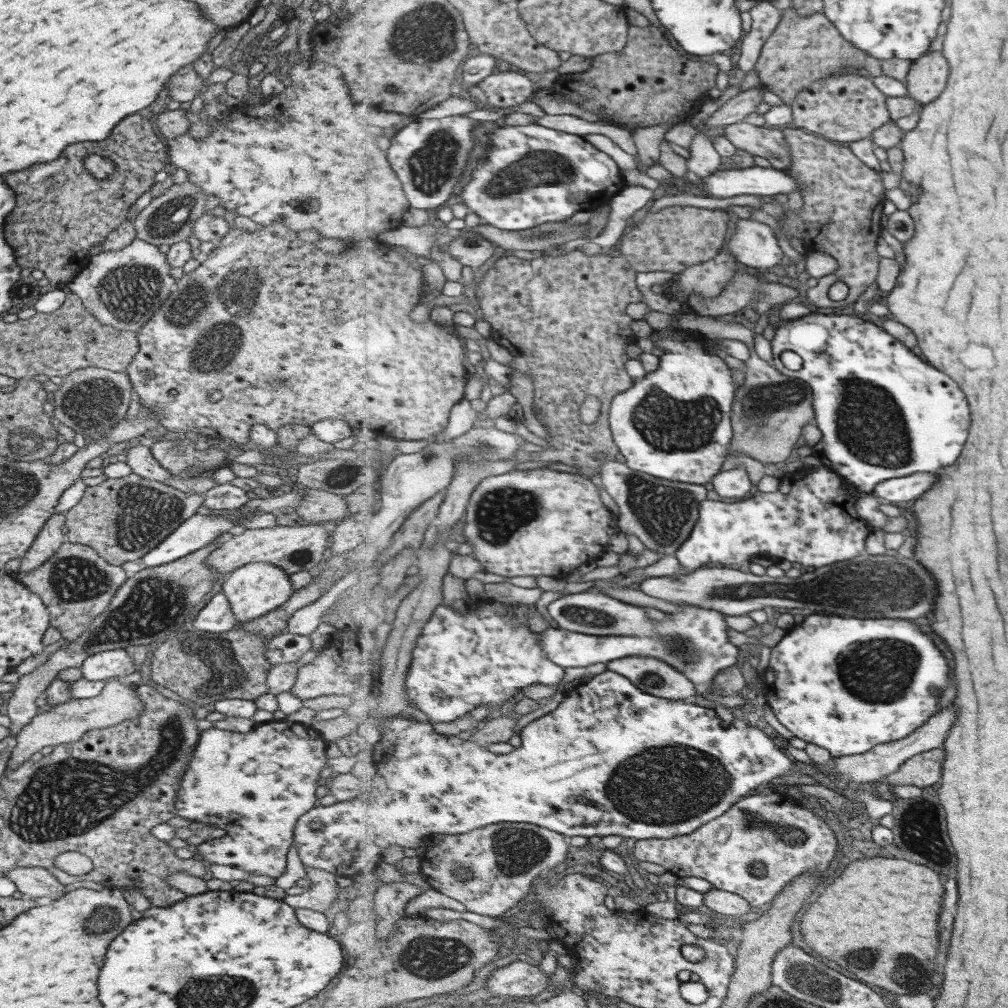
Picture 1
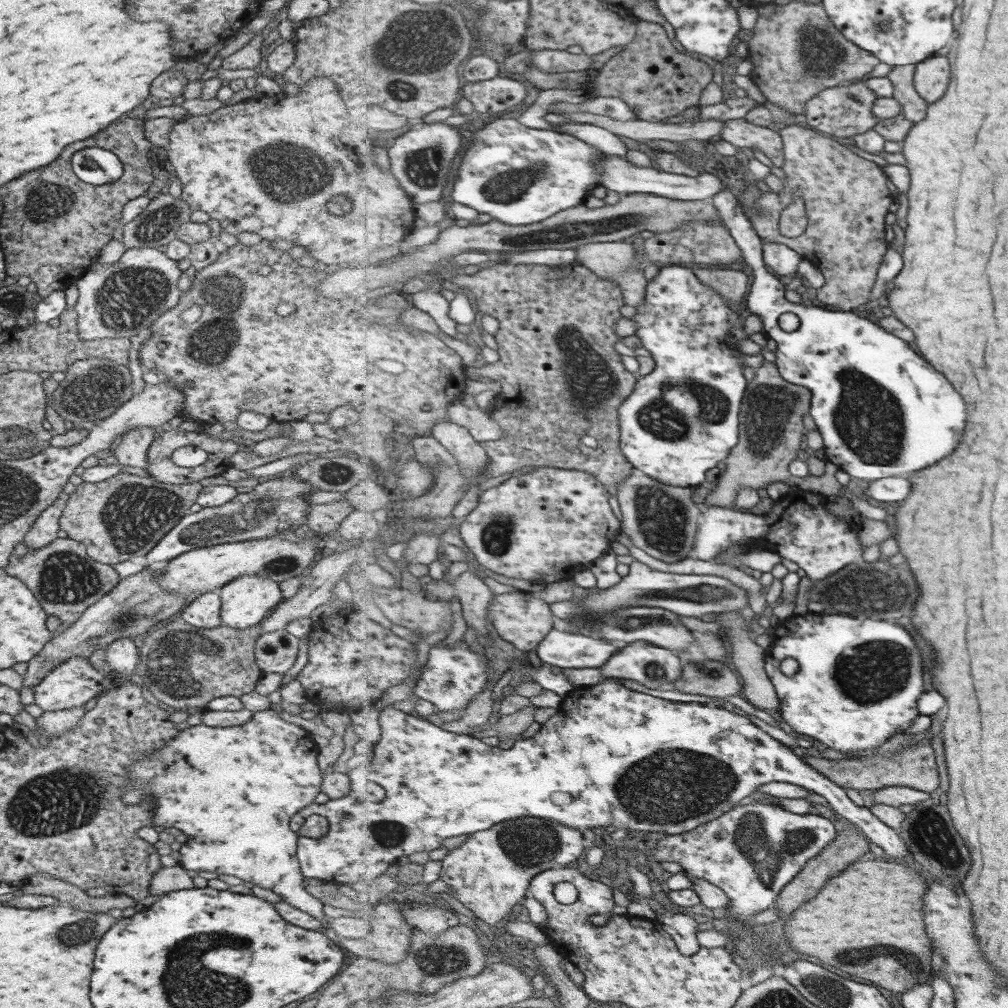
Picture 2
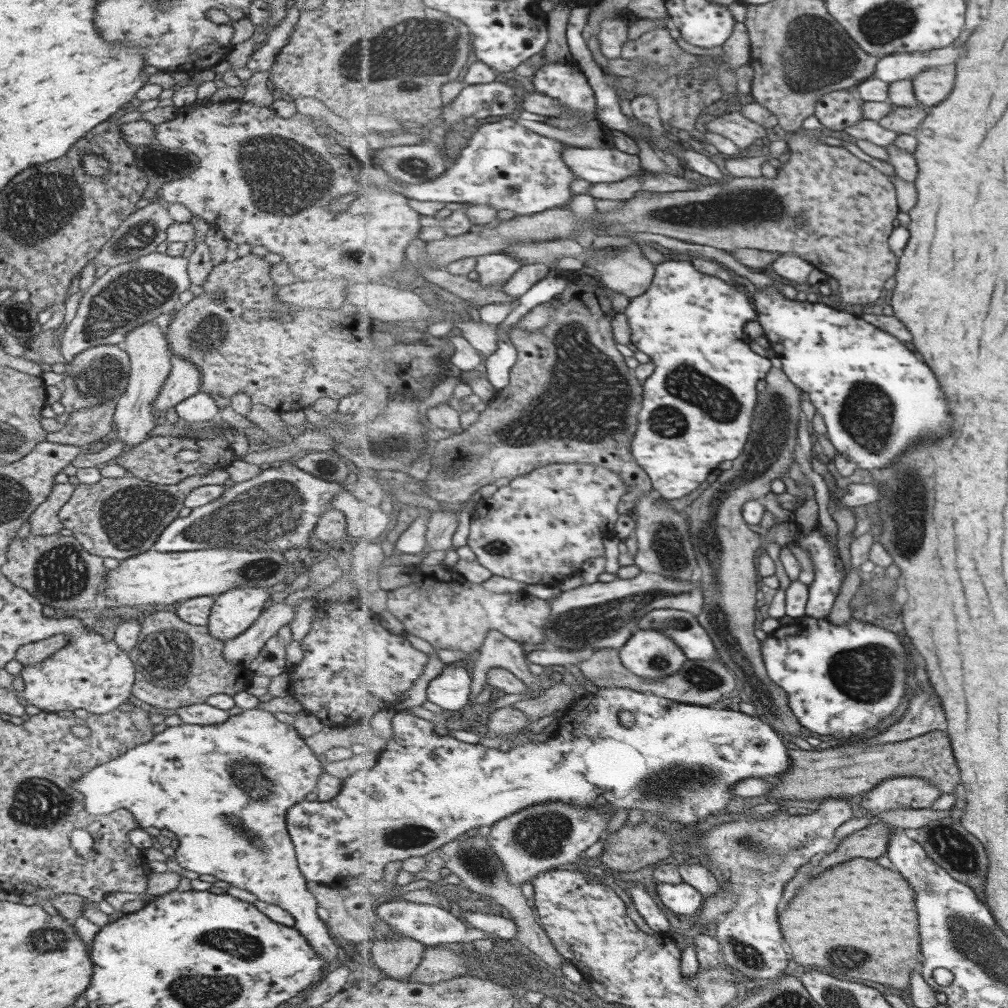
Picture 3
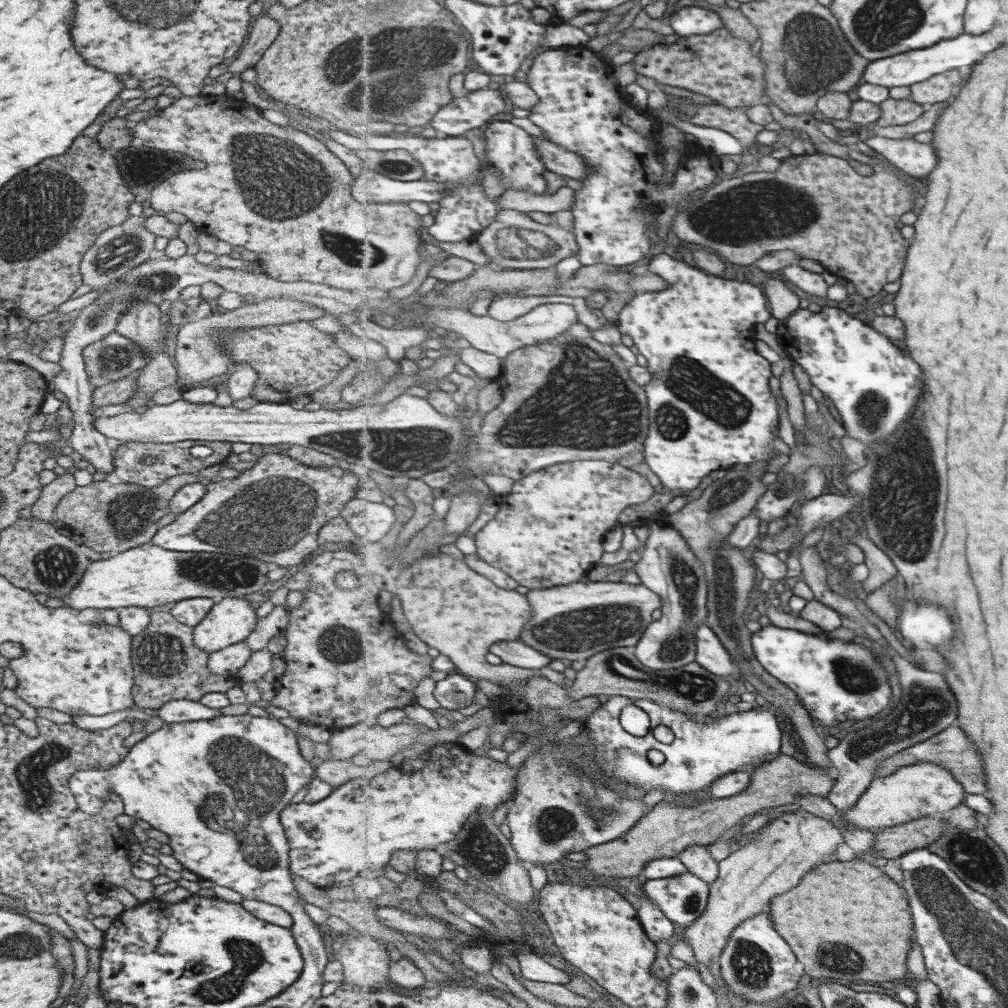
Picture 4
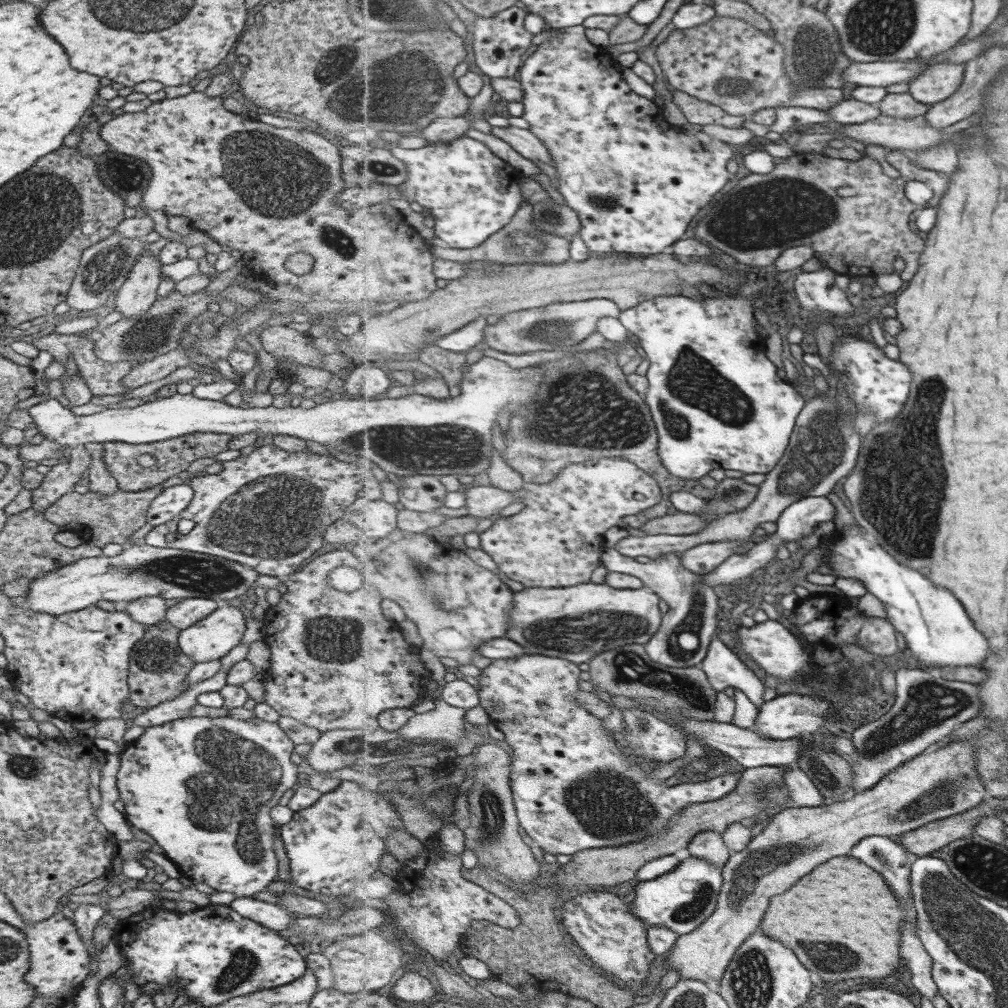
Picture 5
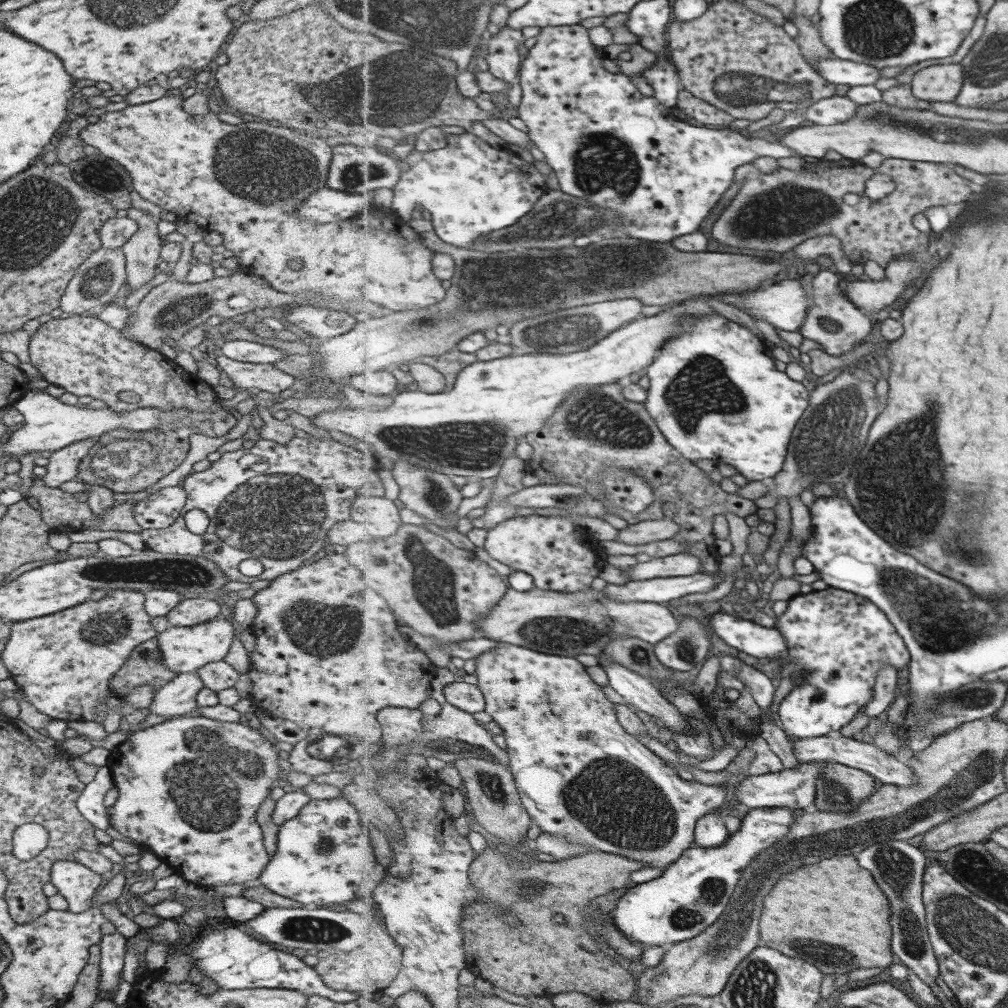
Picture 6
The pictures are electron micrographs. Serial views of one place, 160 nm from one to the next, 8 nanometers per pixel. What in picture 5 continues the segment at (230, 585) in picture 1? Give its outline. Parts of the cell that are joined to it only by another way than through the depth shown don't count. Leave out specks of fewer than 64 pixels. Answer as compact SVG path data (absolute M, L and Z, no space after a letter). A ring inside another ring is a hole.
M219 603L216 611L206 616L206 619L185 630L180 629L178 647L182 649L182 653L194 660L194 664L221 659L242 642L247 624L243 613L235 606Z

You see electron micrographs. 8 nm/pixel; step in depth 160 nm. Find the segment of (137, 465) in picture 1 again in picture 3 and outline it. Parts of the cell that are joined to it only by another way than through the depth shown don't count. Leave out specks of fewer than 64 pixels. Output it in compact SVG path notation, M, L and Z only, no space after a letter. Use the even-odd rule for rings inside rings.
M148 321L141 327L125 334L122 347L129 354L130 371L127 386L124 390L124 397L117 400L117 406L113 416L115 439L124 441L127 451L137 444L144 442L149 432L156 426L156 417L152 410L152 403L156 401L156 396L160 394L162 385L166 382L171 365L171 348L165 329Z

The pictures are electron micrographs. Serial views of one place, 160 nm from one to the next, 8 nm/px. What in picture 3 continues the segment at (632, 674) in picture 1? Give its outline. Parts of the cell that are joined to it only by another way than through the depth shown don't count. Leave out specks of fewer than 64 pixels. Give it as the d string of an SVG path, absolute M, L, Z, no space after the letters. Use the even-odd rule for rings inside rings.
M637 632L630 644L620 649L624 666L642 678L662 680L676 675L688 655L664 632Z

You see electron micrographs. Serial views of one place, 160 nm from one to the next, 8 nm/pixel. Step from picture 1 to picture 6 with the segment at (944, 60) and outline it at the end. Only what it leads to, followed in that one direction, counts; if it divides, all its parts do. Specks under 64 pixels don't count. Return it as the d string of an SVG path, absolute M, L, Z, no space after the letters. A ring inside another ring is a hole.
M947 63L930 65L916 73L913 93L922 100L956 102L965 87L965 65Z

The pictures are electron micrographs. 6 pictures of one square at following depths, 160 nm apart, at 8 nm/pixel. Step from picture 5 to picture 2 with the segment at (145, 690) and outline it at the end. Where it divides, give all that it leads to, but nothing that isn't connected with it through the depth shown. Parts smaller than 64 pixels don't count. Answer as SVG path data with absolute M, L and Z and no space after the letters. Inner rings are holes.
M181 618L160 623L143 636L140 660L137 664L138 676L141 678L140 684L146 686L156 700L178 710L206 708L213 698L228 695L239 697L252 692L263 676L254 655L260 635L262 635L260 624L250 629L232 629L224 625L210 629L191 626Z

